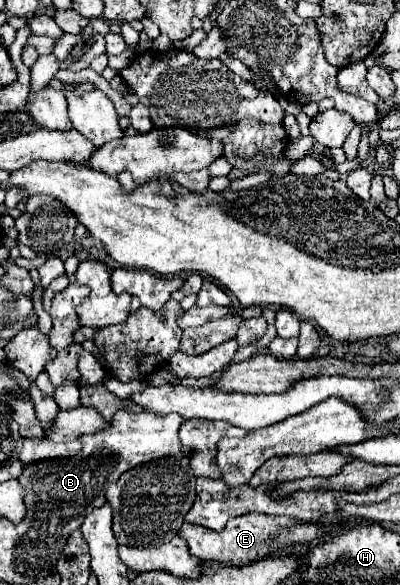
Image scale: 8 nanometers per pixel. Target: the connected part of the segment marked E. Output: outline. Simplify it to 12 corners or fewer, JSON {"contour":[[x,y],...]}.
{"contour":[[245,514],[221,534],[185,522],[191,556],[227,566],[323,534],[289,516]]}

